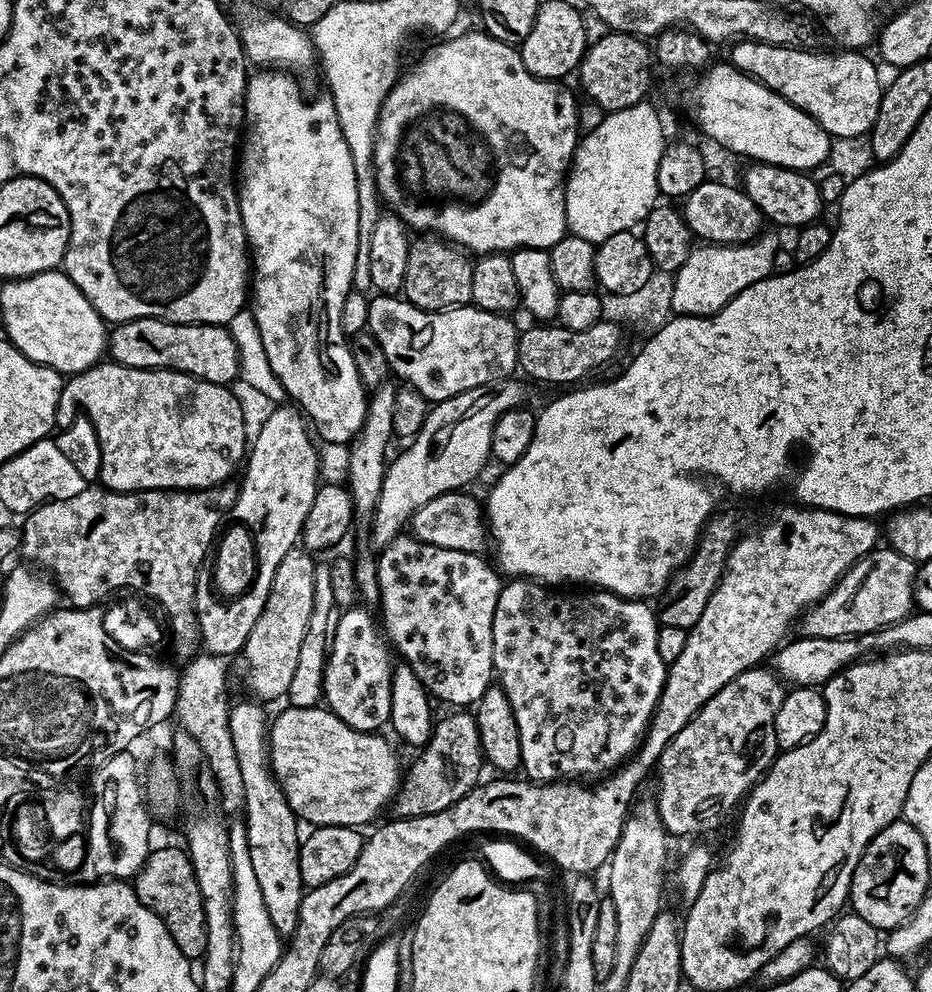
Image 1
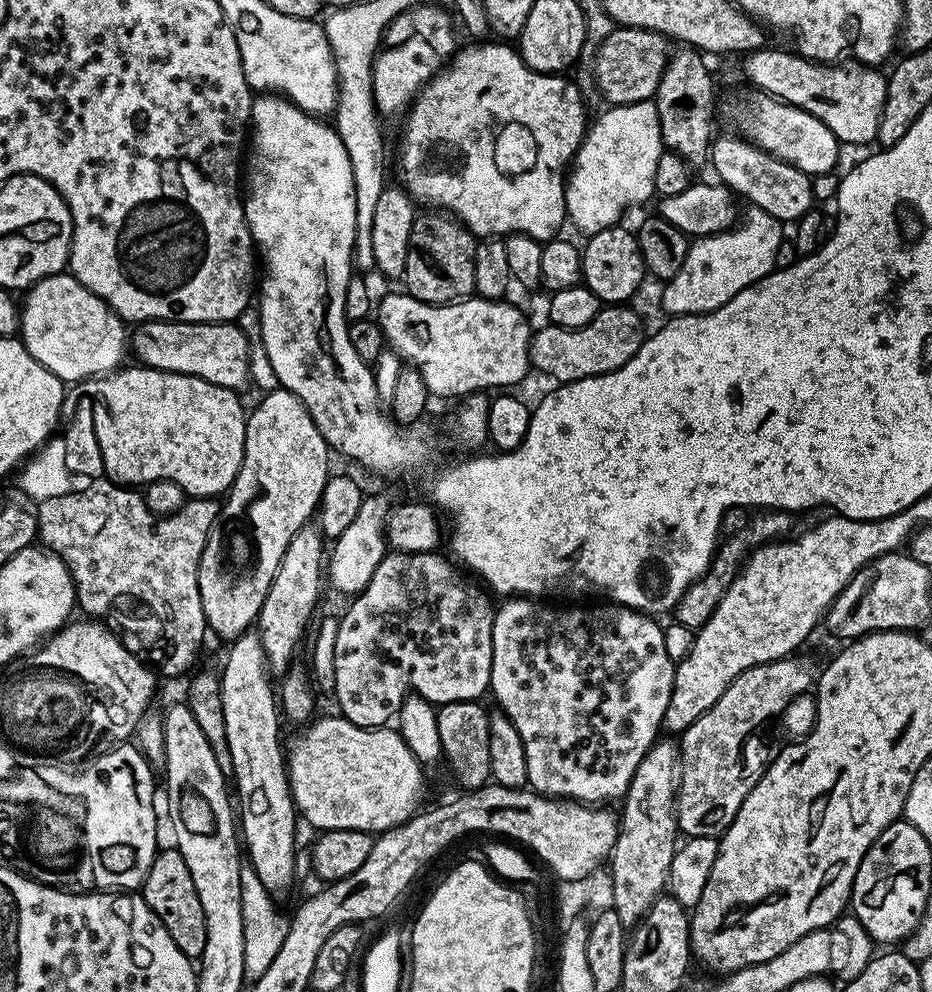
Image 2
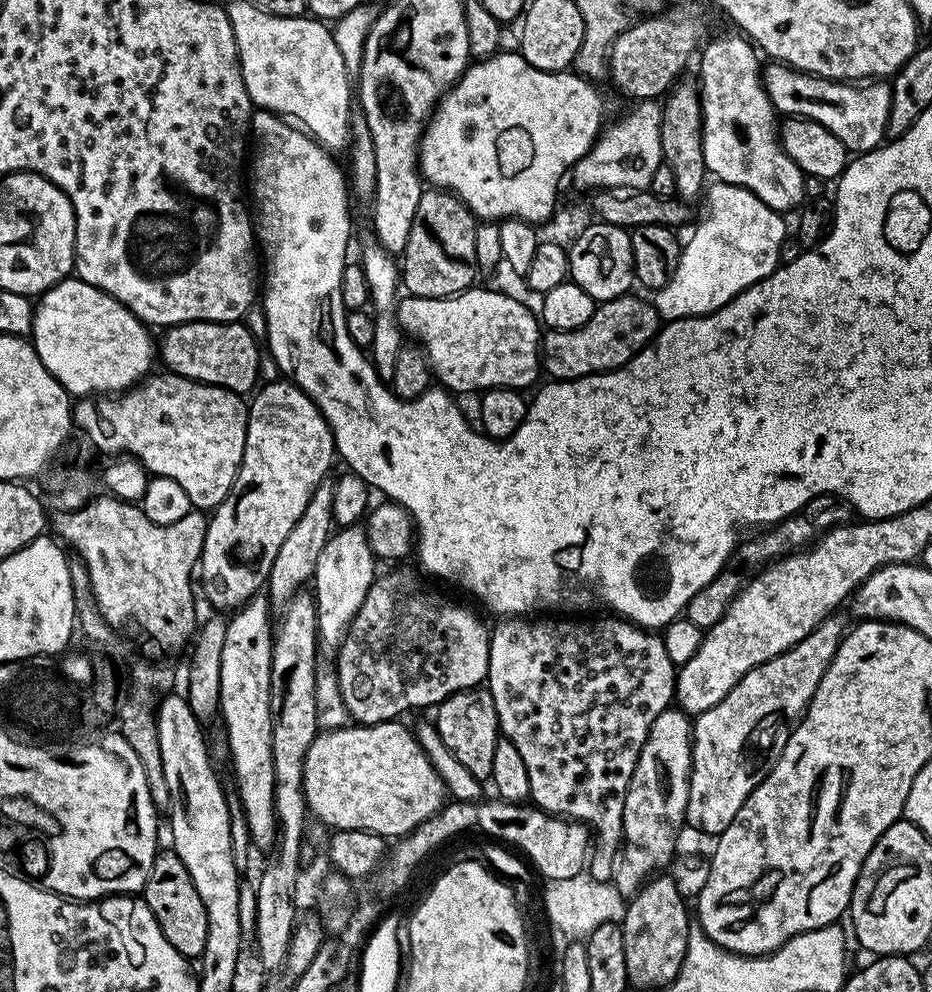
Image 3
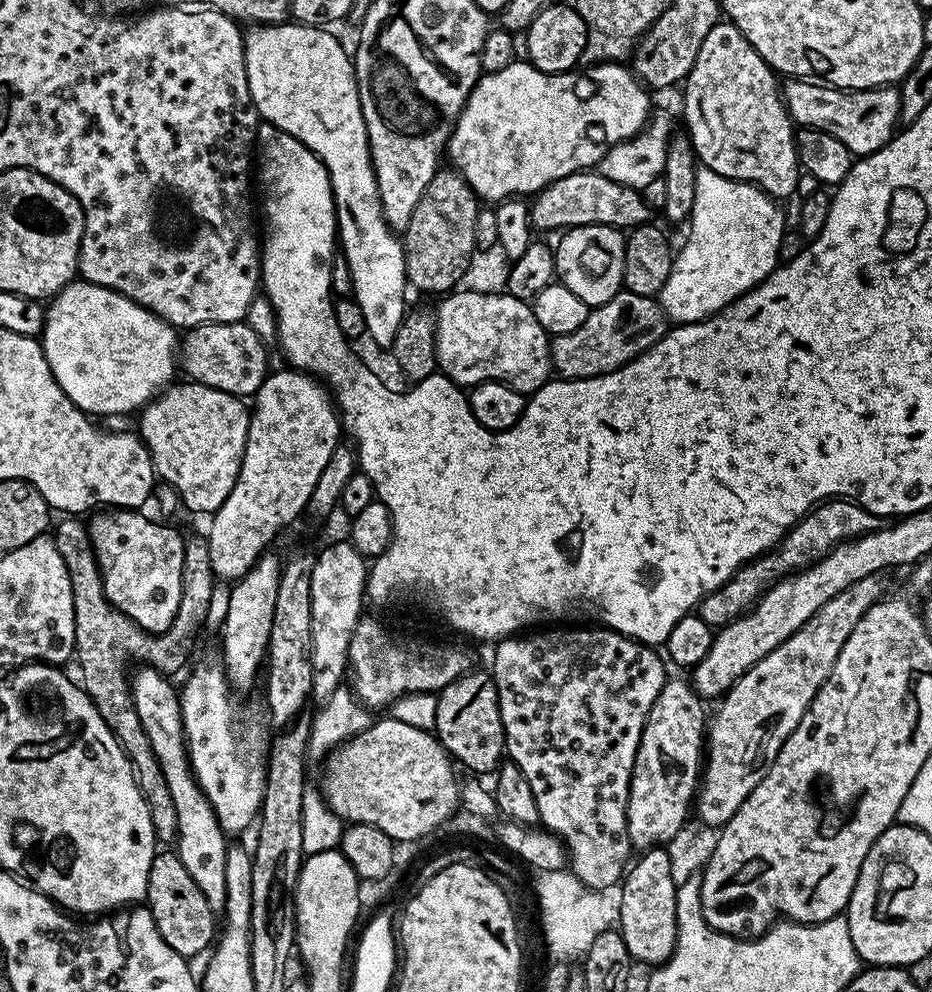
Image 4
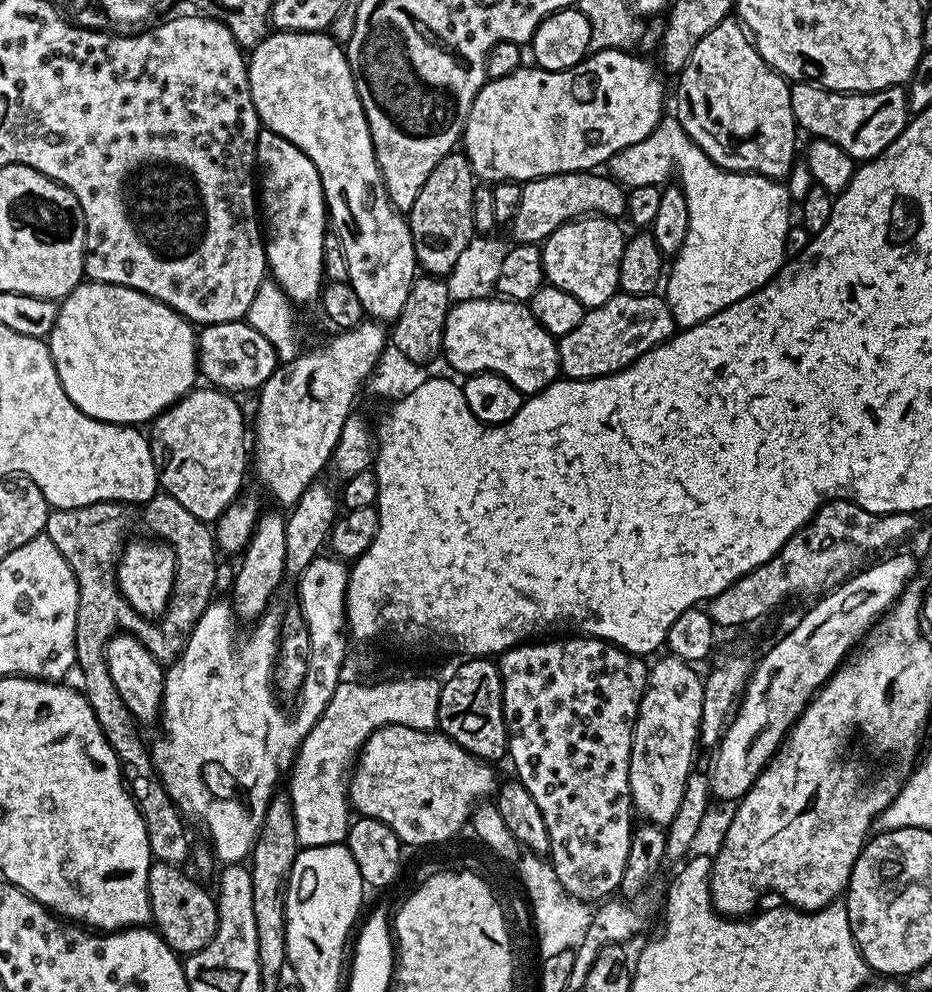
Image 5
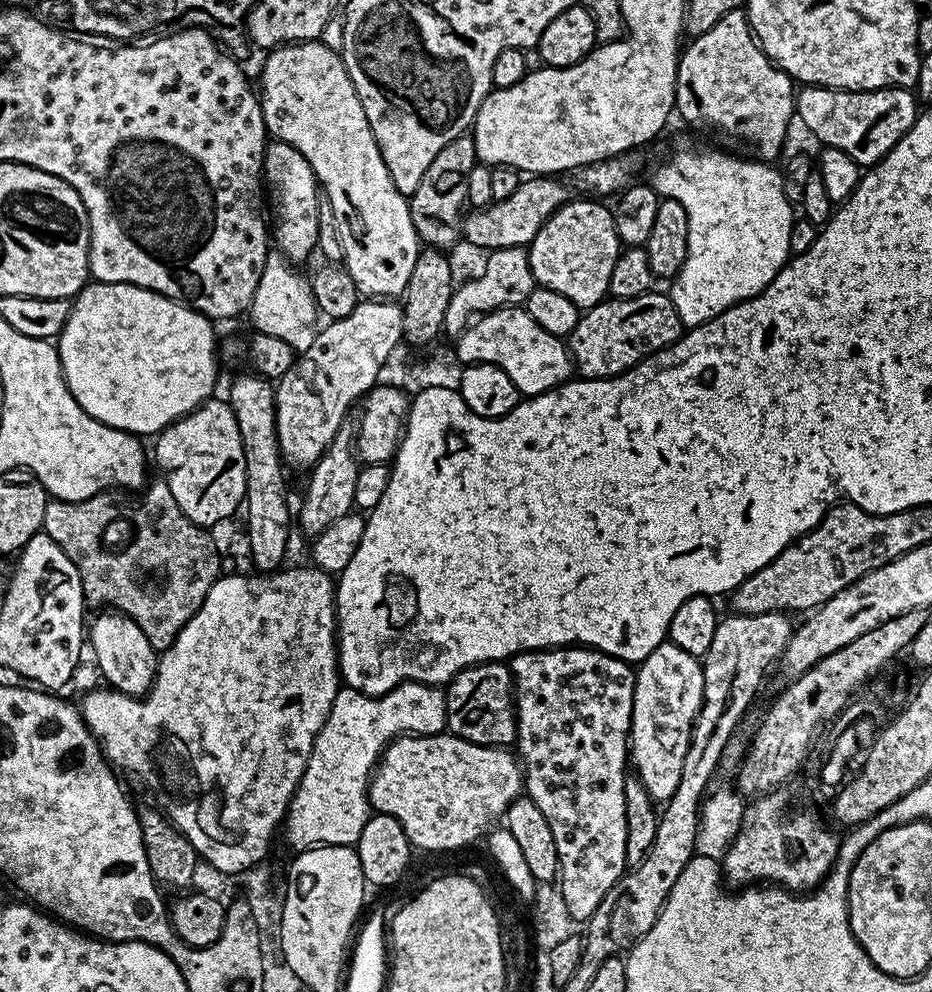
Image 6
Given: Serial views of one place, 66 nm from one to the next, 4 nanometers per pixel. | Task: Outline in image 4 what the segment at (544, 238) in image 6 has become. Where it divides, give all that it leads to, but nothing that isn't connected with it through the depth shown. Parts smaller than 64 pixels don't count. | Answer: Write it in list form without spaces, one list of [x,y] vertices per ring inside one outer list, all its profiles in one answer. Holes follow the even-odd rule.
[[[587,224],[569,228],[563,233],[560,241],[555,241],[556,274],[559,283],[565,284],[582,302],[590,306],[610,302],[620,291],[624,282],[624,263],[626,250],[625,233],[619,228]]]

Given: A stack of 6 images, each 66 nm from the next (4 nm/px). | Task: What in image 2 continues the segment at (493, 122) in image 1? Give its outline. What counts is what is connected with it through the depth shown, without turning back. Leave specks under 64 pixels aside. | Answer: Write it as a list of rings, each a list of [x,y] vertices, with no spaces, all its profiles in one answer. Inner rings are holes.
[[[476,42],[473,48],[461,47],[456,55],[440,69],[416,94],[411,108],[403,117],[404,133],[400,136],[400,157],[396,168],[400,171],[399,187],[403,188],[417,205],[425,204],[428,210],[443,210],[456,217],[473,236],[477,238],[504,238],[509,234],[523,233],[539,242],[547,242],[557,235],[556,232],[566,224],[564,191],[566,169],[583,142],[586,133],[586,113],[583,100],[571,79],[563,80],[560,74],[536,72],[528,67],[515,47],[504,42],[484,44]]]

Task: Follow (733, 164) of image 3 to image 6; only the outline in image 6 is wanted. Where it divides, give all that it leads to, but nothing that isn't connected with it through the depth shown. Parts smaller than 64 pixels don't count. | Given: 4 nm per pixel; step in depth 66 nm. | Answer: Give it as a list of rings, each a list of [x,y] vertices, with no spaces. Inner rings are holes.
[[[744,10],[726,14],[706,34],[695,37],[692,45],[680,53],[676,67],[676,107],[675,111],[688,124],[700,124],[705,120],[716,132],[724,136],[733,136],[753,148],[755,159],[776,162],[784,148],[784,139],[788,136],[788,127],[794,124],[796,97],[794,81],[763,52],[752,28],[748,24],[748,15]]]

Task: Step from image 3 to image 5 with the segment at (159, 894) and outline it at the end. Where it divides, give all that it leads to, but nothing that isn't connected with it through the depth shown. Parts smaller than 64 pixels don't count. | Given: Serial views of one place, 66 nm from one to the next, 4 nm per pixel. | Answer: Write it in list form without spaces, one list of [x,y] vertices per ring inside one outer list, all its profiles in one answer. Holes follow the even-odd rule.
[[[159,862],[153,863],[148,872],[148,901],[152,907],[151,923],[160,937],[166,941],[177,954],[191,954],[202,950],[214,938],[216,933],[216,902],[211,891],[208,892],[196,880],[191,880],[180,866],[169,866]]]

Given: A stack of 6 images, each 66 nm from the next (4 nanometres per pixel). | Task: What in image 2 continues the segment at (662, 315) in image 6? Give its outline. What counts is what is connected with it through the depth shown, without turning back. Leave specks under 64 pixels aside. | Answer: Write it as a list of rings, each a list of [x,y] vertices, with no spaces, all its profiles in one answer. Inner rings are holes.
[[[604,306],[599,314],[581,328],[560,328],[550,323],[545,329],[533,331],[528,344],[528,363],[557,385],[569,384],[582,378],[616,372],[643,346],[646,339],[644,324],[632,306]]]

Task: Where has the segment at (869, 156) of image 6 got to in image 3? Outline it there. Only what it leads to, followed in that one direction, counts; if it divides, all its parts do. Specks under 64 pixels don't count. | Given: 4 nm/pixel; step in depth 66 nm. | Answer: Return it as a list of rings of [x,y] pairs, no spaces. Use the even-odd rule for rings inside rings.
[[[772,62],[768,65],[762,72],[764,89],[781,117],[813,120],[826,126],[826,130],[830,130],[830,134],[844,143],[852,154],[881,147],[888,131],[891,83],[841,82],[800,72],[782,63]]]

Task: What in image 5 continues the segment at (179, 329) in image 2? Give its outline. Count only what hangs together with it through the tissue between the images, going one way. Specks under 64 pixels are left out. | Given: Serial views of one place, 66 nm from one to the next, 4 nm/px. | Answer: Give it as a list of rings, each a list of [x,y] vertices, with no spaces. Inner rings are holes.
[[[244,320],[206,324],[198,332],[198,372],[209,385],[229,394],[259,390],[278,366],[276,351]]]

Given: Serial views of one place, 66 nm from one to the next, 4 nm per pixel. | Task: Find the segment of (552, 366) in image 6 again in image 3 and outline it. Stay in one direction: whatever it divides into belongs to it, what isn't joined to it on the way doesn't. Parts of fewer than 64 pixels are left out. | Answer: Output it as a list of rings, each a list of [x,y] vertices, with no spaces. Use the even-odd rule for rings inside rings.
[[[473,286],[446,300],[405,295],[396,305],[396,323],[400,325],[401,333],[408,335],[409,332],[413,336],[411,339],[423,349],[431,375],[449,393],[479,393],[490,388],[528,390],[535,382],[536,375],[541,375],[542,372],[541,321],[526,306],[522,306],[521,302],[496,291],[492,286],[480,287]]]

